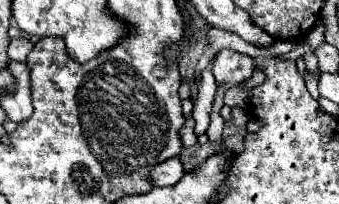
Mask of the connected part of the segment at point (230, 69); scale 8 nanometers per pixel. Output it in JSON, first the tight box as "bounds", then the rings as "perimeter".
{"bounds":[212,50,254,104],"perimeter":[[[220,50],[216,58],[212,60],[212,74],[216,80],[216,100],[218,104],[224,104],[222,98],[228,88],[244,82],[254,72],[252,58],[246,54],[240,54],[236,50]]]}

